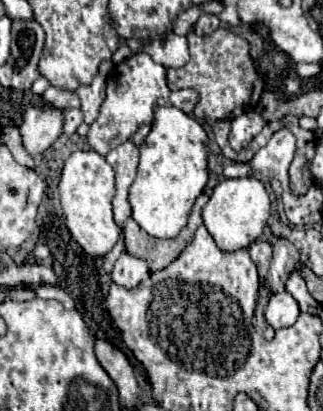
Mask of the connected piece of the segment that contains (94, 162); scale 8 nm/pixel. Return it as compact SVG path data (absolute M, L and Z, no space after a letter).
M77 150L73 152L61 170L59 180L59 202L63 208L65 224L73 234L75 242L89 254L89 256L105 256L119 238L119 226L113 222L113 180L115 172L107 164L105 156L97 154L95 150Z

